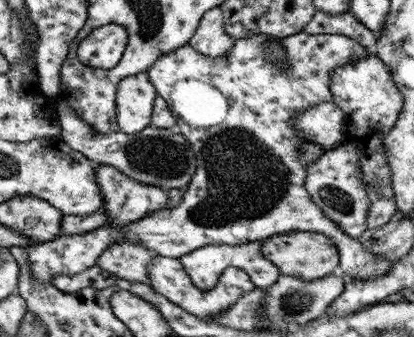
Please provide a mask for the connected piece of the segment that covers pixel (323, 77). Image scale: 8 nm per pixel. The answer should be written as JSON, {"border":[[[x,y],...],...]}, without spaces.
{"border":[[[304,32],[294,34],[292,36],[278,39],[281,42],[282,47],[286,49],[286,54],[289,55],[290,67],[282,69],[281,67],[276,66],[274,63],[274,58],[268,54],[266,50],[266,41],[270,39],[278,39],[272,37],[271,35],[254,35],[250,38],[242,37],[237,39],[236,44],[229,51],[229,54],[226,54],[226,57],[223,58],[209,58],[205,56],[200,51],[197,51],[194,47],[191,47],[188,44],[181,46],[181,48],[176,49],[174,52],[166,53],[166,56],[158,58],[154,63],[153,67],[147,71],[149,78],[153,82],[153,86],[157,88],[157,95],[166,100],[166,103],[169,104],[169,107],[172,108],[173,115],[177,117],[177,124],[180,127],[180,135],[184,136],[190,147],[194,151],[197,163],[194,176],[190,180],[188,185],[188,190],[182,198],[182,201],[178,206],[165,209],[165,210],[156,210],[153,214],[146,214],[145,218],[142,218],[140,221],[130,222],[130,225],[122,226],[122,228],[113,228],[109,225],[102,226],[96,230],[82,233],[82,234],[73,234],[73,235],[61,235],[56,240],[52,242],[45,243],[34,243],[27,248],[29,252],[29,260],[26,261],[26,266],[28,266],[28,272],[30,276],[38,282],[38,284],[52,284],[55,277],[62,276],[64,274],[78,274],[88,270],[95,265],[95,262],[98,260],[98,257],[108,246],[117,245],[118,242],[126,240],[126,238],[133,239],[134,242],[140,242],[142,246],[146,246],[148,250],[152,250],[158,257],[168,257],[168,258],[177,258],[184,257],[186,254],[190,254],[193,250],[202,248],[204,245],[216,245],[216,244],[228,244],[228,245],[241,245],[244,243],[249,243],[252,241],[265,240],[268,237],[273,235],[288,233],[290,231],[310,231],[322,233],[323,235],[329,235],[331,239],[336,243],[338,250],[341,255],[341,262],[339,269],[343,272],[343,276],[347,276],[349,280],[354,279],[368,279],[368,277],[374,277],[374,275],[382,275],[386,271],[390,271],[390,267],[396,263],[398,260],[382,260],[378,258],[376,254],[366,250],[360,240],[344,234],[344,230],[336,222],[332,222],[330,218],[326,217],[321,208],[313,202],[312,196],[309,194],[308,188],[305,186],[306,177],[309,174],[309,166],[305,163],[302,163],[300,159],[300,152],[302,152],[302,147],[305,144],[309,143],[309,140],[306,140],[305,136],[301,134],[300,131],[294,128],[294,121],[297,120],[297,114],[303,112],[303,110],[309,110],[312,106],[321,105],[324,102],[332,102],[333,94],[330,88],[330,81],[334,72],[340,66],[345,66],[346,63],[350,61],[356,61],[364,55],[370,55],[370,53],[375,53],[374,49],[371,47],[366,47],[358,44],[352,38],[347,36],[342,36],[342,34],[306,34]]]}

